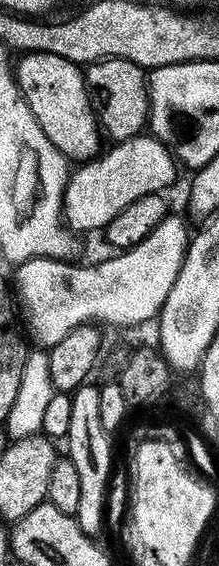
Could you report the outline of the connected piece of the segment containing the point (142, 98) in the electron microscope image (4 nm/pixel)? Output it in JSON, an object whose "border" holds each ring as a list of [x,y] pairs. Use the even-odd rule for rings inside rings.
{"border":[[[112,58],[111,60],[95,60],[94,63],[85,65],[84,75],[94,115],[98,117],[101,131],[109,139],[111,136],[111,141],[127,140],[139,135],[147,127],[150,119],[147,69],[141,68],[136,62],[128,62],[124,58]]]}

